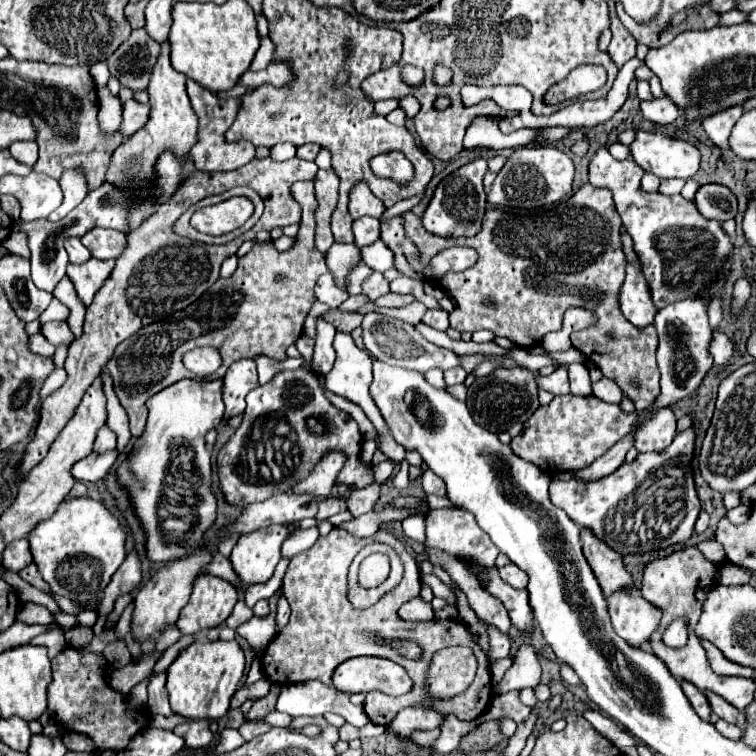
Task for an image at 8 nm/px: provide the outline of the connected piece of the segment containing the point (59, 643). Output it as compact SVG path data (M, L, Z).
M53 630L35 637L30 643L46 647L48 657L53 659L66 647L64 636L60 634L63 634L60 630Z

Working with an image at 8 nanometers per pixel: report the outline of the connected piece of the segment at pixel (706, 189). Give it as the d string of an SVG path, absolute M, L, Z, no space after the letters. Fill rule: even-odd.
M704 184L696 192L696 208L708 220L730 220L736 218L738 200L736 196L722 184Z

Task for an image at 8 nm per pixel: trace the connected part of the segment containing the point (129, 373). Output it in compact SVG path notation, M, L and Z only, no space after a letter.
M296 182L292 186L292 194L296 196L296 200L302 204L304 210L304 218L302 218L302 228L298 232L298 240L294 244L292 250L276 254L274 260L268 262L252 262L252 254L246 254L240 258L236 272L230 278L218 278L202 296L200 302L196 300L194 304L190 304L188 308L184 308L182 312L174 314L172 318L166 318L162 322L150 324L148 328L142 328L140 332L136 332L136 336L130 336L128 340L124 340L122 344L118 344L114 356L108 360L106 370L110 372L110 376L114 378L114 392L120 400L120 404L126 408L128 418L130 418L130 432L132 432L132 440L140 438L146 426L146 400L150 396L154 396L156 392L168 388L170 384L182 380L182 378L190 378L192 374L184 368L182 364L182 356L198 346L212 346L220 352L222 356L222 366L210 376L214 378L222 378L228 370L228 366L240 358L256 358L258 354L268 354L270 358L278 358L284 360L286 358L286 348L296 344L296 340L302 334L302 324L312 308L312 304L316 302L314 296L314 286L316 280L328 272L324 254L318 252L316 244L314 244L314 230L316 230L316 218L314 212L318 208L318 200L314 196L314 184L312 182Z

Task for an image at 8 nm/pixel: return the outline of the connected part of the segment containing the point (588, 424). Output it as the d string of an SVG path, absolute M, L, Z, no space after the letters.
M566 394L566 396L554 396L554 400L548 406L540 406L530 420L524 424L524 430L520 436L512 438L510 446L516 452L516 456L544 468L544 472L554 474L554 472L562 472L562 470L582 470L588 468L596 458L600 458L604 452L608 452L620 438L624 438L626 434L630 434L634 430L634 416L632 414L624 414L620 410L618 404L608 404L602 402L596 396L574 396L574 394Z

